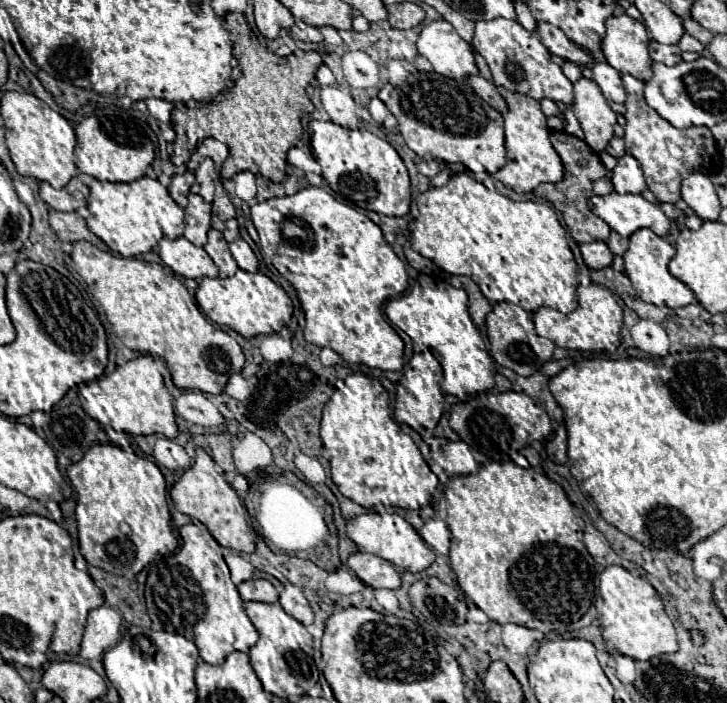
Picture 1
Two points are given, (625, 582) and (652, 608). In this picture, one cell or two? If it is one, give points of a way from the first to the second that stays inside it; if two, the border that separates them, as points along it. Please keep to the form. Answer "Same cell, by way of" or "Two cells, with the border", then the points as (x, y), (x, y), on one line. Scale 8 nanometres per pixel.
Same cell, by way of (637, 597)

